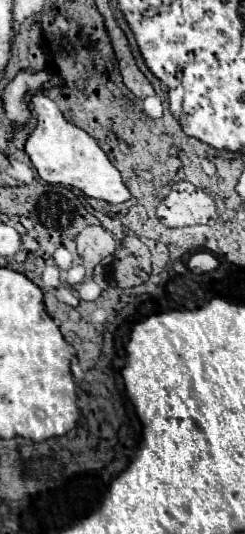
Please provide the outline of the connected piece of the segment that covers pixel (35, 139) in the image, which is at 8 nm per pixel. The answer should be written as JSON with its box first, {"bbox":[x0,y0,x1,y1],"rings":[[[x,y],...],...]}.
{"bbox":[24,94,130,204],"rings":[[[34,94],[32,106],[36,110],[38,124],[36,130],[30,132],[24,150],[44,182],[78,188],[82,194],[106,200],[110,204],[120,204],[130,198],[130,192],[120,178],[120,172],[110,164],[108,156],[100,150],[96,140],[78,126],[66,122],[54,100],[50,100],[44,94]]]}

